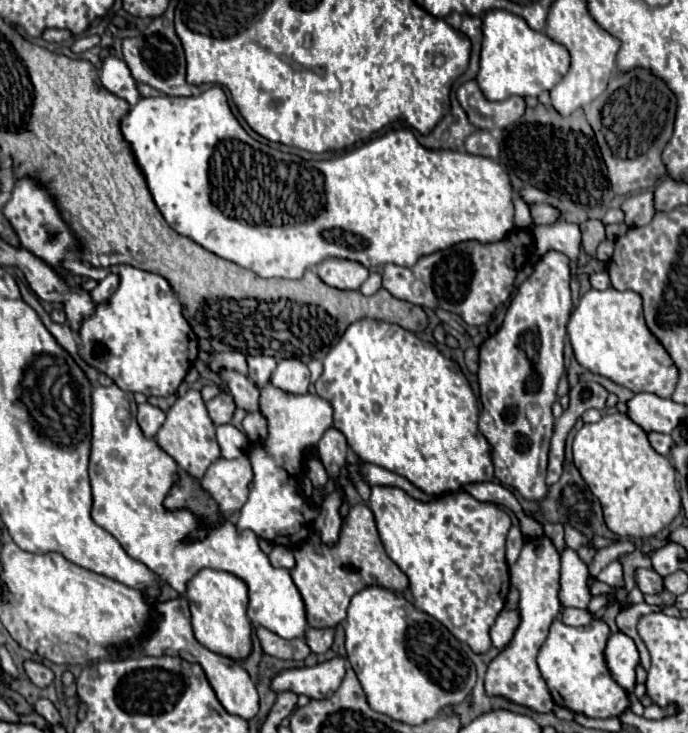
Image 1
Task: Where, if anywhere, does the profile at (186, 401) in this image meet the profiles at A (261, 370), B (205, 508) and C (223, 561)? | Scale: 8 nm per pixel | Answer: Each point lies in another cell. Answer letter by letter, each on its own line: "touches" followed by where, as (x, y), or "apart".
A: apart
B: touches (190, 475)
C: touches (168, 454)

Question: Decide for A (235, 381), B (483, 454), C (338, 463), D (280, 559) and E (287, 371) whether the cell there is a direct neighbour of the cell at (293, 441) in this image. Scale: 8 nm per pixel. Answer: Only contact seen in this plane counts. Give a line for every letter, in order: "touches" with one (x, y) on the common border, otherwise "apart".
A: touches (259, 399)
B: touches (329, 403)
C: touches (321, 438)
D: touches (283, 545)
E: touches (286, 391)

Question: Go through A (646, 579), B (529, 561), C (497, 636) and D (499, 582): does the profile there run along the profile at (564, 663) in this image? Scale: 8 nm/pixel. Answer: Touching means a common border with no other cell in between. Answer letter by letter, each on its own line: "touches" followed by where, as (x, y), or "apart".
A: apart
B: touches (538, 665)
C: apart
D: apart

